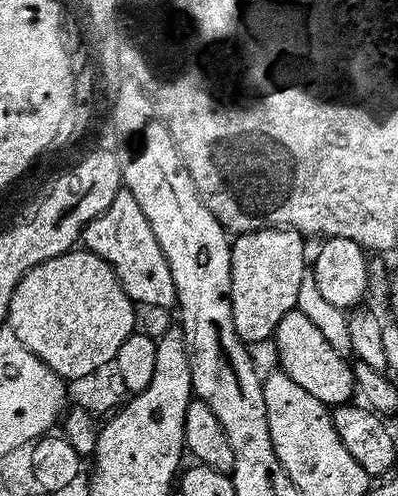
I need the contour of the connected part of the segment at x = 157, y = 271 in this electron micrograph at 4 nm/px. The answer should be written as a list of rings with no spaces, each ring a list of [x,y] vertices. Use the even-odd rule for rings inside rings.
[[[123,189],[116,193],[112,205],[108,205],[104,213],[100,213],[84,228],[80,243],[85,250],[96,253],[96,257],[103,259],[113,269],[124,293],[128,293],[128,297],[135,305],[142,306],[143,303],[146,307],[175,306],[174,282],[170,276],[168,261],[160,249],[160,241],[156,241],[156,233],[152,233],[152,225],[148,225],[148,217],[144,217],[140,205],[136,205],[136,197],[132,197],[130,191]]]

